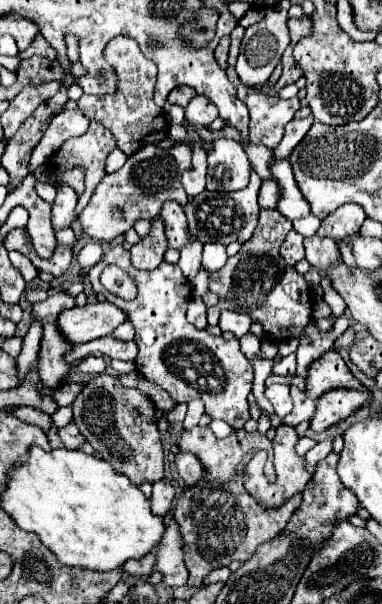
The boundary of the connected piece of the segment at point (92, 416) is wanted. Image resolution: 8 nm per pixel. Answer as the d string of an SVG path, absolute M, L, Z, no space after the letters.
M109 374L93 378L73 402L73 420L85 440L103 460L109 460L111 466L123 472L135 486L163 478L163 448L153 414L153 402L145 394L125 388Z

